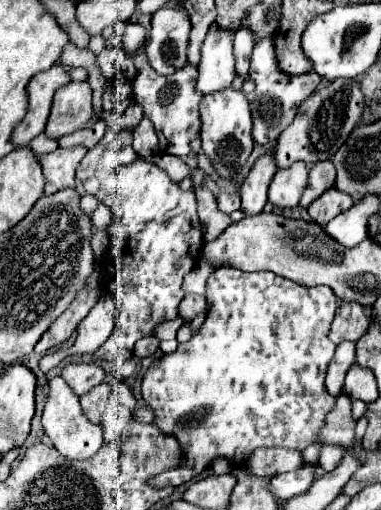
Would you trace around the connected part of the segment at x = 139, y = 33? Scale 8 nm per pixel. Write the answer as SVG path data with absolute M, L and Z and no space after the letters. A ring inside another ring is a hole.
M130 23L122 35L124 51L136 51L144 45L144 41L146 41L146 29L138 23Z

